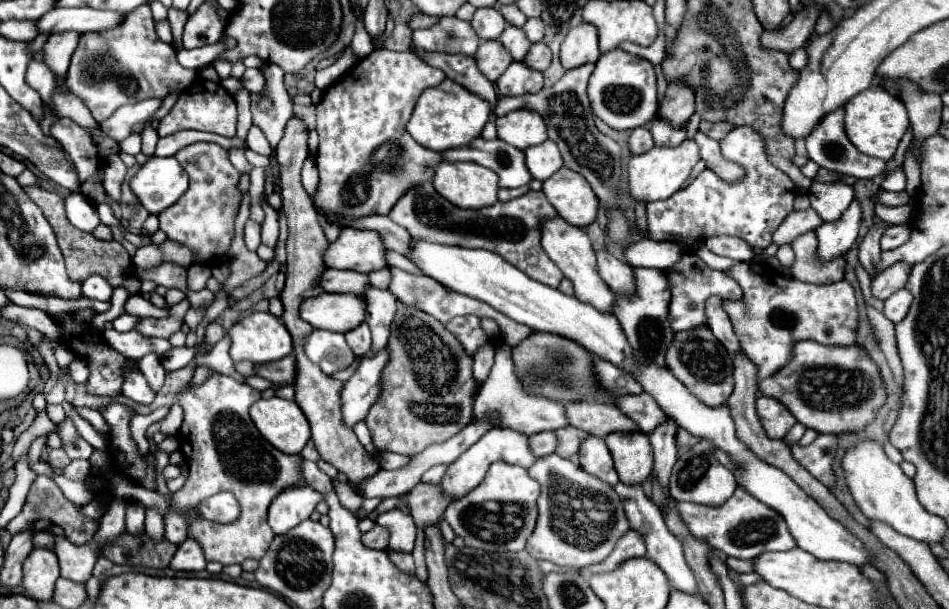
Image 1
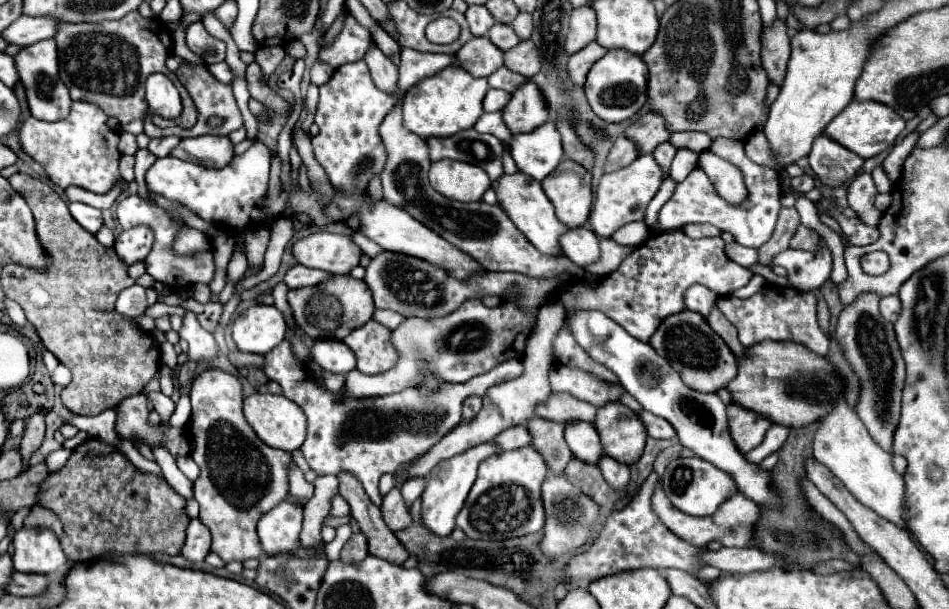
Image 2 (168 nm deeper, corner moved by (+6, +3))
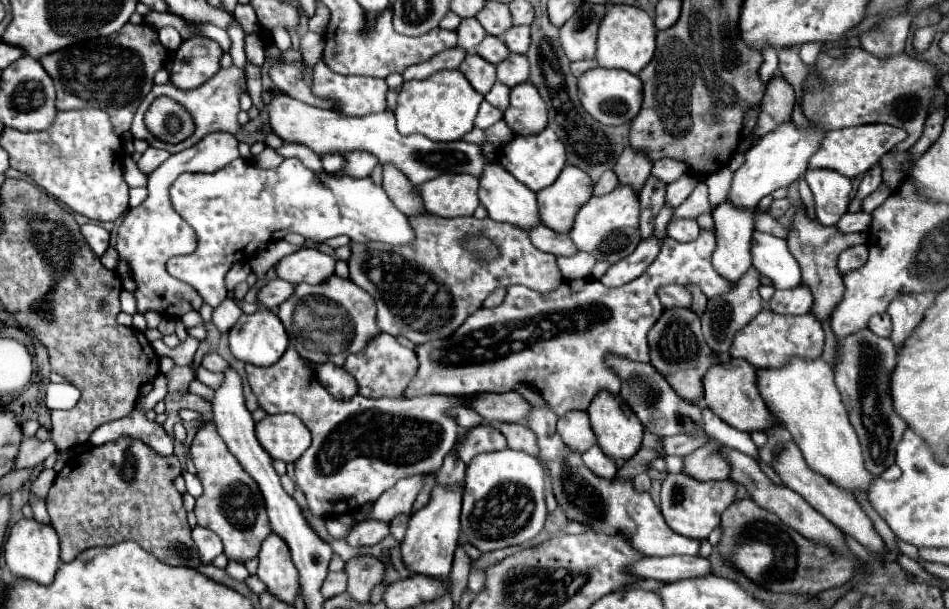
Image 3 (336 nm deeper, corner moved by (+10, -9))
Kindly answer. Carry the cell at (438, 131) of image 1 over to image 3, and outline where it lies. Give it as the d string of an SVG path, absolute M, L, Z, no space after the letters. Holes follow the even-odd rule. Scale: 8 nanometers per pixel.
M441 71L423 81L405 81L397 99L397 131L401 135L425 135L431 141L459 141L475 125L475 115L483 95L477 93L471 83L455 71Z

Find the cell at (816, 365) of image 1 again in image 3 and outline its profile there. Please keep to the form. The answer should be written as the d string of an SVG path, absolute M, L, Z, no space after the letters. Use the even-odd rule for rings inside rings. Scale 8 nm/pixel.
M725 359L723 363L713 365L707 375L703 377L705 387L705 403L711 407L725 423L739 431L769 431L775 425L783 425L763 403L763 397L757 389L757 369L755 365L747 363L745 359Z

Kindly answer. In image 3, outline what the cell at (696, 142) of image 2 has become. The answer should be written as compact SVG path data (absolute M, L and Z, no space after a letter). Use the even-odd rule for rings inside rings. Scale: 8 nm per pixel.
M659 159L653 163L653 171L651 175L659 177L661 181L665 183L673 183L677 181L681 175L685 175L689 169L687 169L687 163L681 163L679 159Z

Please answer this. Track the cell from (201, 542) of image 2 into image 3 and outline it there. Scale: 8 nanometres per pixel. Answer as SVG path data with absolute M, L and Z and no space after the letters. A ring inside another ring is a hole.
M195 527L193 529L193 541L195 541L197 549L199 549L199 557L201 557L203 565L209 565L217 555L223 553L221 539L213 531L209 531L209 529Z

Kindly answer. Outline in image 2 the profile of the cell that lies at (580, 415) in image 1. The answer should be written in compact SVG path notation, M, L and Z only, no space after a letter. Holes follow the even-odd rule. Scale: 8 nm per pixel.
M551 391L549 399L545 403L539 403L535 407L535 415L555 421L555 423L571 423L571 421L593 421L597 413L597 407L579 401L569 393L555 393Z

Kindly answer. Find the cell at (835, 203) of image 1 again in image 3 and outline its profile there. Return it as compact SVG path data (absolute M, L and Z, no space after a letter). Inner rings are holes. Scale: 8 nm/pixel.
M853 245L839 255L839 271L847 273L861 267L867 261L867 245Z

